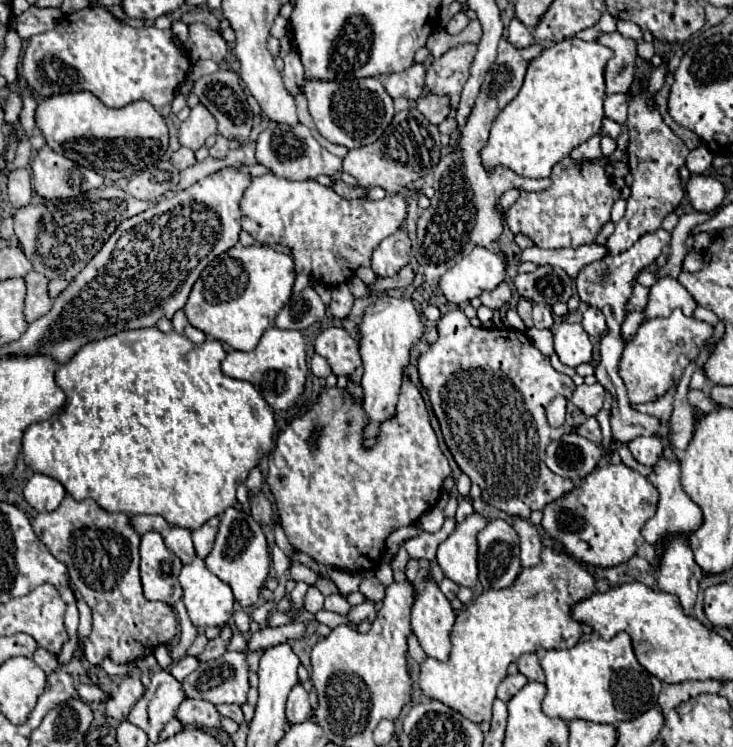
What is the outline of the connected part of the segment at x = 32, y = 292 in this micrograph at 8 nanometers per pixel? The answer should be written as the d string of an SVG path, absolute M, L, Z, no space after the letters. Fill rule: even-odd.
M30 272L26 278L26 304L24 304L24 318L26 322L34 322L36 318L44 316L52 308L52 298L48 296L48 280L38 274Z

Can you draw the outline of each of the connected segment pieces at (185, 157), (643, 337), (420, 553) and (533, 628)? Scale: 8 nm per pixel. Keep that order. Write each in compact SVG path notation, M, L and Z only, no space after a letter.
M180 148L172 154L172 164L178 168L178 170L184 170L192 164L196 164L196 158L194 158L194 152L188 150L188 148Z
M674 310L668 318L654 318L640 324L632 342L626 344L620 360L620 376L628 388L630 404L644 404L660 398L670 386L678 384L684 368L698 356L704 342L712 336L712 326Z
M446 518L444 526L442 526L438 532L432 532L432 534L422 532L420 536L406 540L406 542L404 542L404 548L408 550L408 554L410 554L412 558L426 558L426 560L434 560L438 544L440 544L440 542L444 542L444 538L448 538L448 534L454 530L454 526L456 526L456 522L454 522L454 520L450 520L450 518Z
M544 548L544 550L542 550L542 562L540 562L538 566L534 566L534 568L524 568L524 570L518 574L518 578L516 578L516 582L514 582L512 586L508 586L508 588L504 588L504 590L488 590L488 592L484 592L482 596L478 596L474 602L470 602L468 606L464 606L462 610L458 610L456 622L454 622L454 628L452 628L452 634L450 634L450 642L452 642L450 658L448 658L446 662L440 662L440 660L428 657L426 661L420 664L420 688L422 688L422 694L426 694L428 698L434 698L434 700L444 702L446 706L450 706L452 710L460 712L462 716L466 716L466 718L472 720L474 724L480 724L480 722L484 722L484 720L490 720L490 718L492 718L492 702L494 702L494 698L496 698L496 686L506 678L506 668L508 668L508 664L510 664L510 662L516 662L516 660L518 660L522 654L526 654L526 652L536 652L536 650L542 650L542 648L544 648L544 650L552 650L552 648L572 648L572 646L580 640L580 624L570 616L570 610L572 610L572 606L574 606L576 602L580 602L580 600L592 596L594 592L596 592L596 588L594 588L594 578L592 578L578 562L570 560L566 554L554 552L552 548Z

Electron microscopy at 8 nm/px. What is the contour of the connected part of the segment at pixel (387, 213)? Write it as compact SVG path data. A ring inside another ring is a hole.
M274 174L252 178L242 202L242 230L256 242L282 244L292 252L298 274L308 274L326 286L348 282L356 268L370 266L372 250L380 240L404 226L406 200L402 194L386 194L384 200L344 200L332 188L314 180L284 180Z

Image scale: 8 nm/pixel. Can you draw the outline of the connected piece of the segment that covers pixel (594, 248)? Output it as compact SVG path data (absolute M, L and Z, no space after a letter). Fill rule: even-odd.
M586 244L586 246L580 246L580 248L564 248L564 250L542 250L538 246L530 246L528 250L520 250L518 254L512 254L512 256L504 254L502 250L496 250L496 252L500 256L504 256L506 260L512 260L514 264L534 262L538 266L542 266L542 264L558 266L568 276L574 278L586 264L604 258L606 248L598 246L598 244Z

